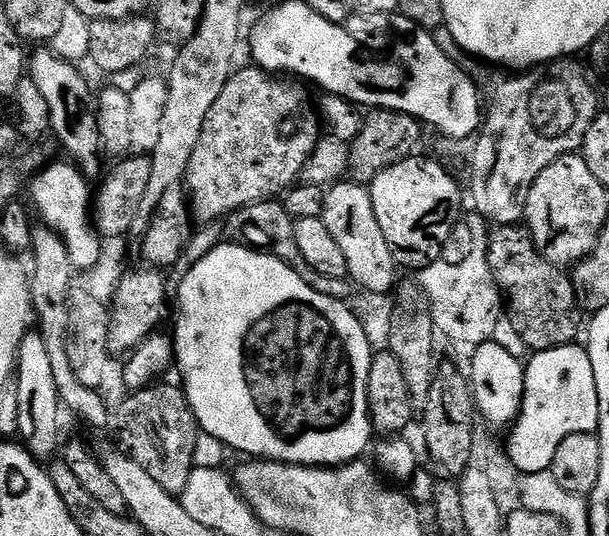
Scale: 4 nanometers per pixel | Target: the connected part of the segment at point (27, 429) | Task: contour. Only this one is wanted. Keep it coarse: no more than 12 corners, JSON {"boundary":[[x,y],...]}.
{"boundary":[[38,331],[20,343],[17,436],[31,457],[59,452],[56,378]]}

